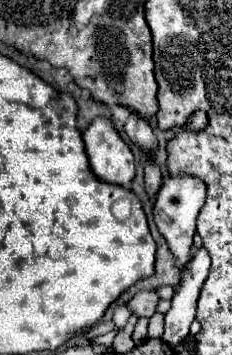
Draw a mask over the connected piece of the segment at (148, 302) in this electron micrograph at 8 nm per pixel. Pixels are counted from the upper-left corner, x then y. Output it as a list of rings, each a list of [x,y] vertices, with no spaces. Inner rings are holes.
[[[140,292],[128,302],[128,308],[130,308],[132,314],[138,314],[138,318],[142,318],[142,316],[150,318],[156,312],[158,300],[160,298],[158,298],[156,292]]]

